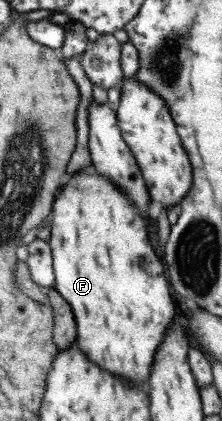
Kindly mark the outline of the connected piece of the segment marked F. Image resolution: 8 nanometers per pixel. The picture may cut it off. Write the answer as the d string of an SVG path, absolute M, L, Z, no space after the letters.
M91 167L81 169L73 175L63 180L65 182L63 189L56 193L51 203L52 220L50 224L50 238L47 240L50 246L50 253L52 256L52 272L54 275L54 289L66 300L69 304L71 312L73 313L73 320L76 324L75 345L93 364L96 364L101 370L106 370L118 378L130 380L134 384L141 384L146 388L146 382L152 367L153 357L156 354L156 348L160 346L164 340L164 332L168 324L172 322L174 315L178 314L176 308L176 298L172 294L167 277L165 276L165 266L153 251L149 239L147 239L147 232L145 231L145 220L139 217L137 209L133 207L133 203L129 201L128 196L124 192L120 192L115 187L113 181L99 177L95 174Z

